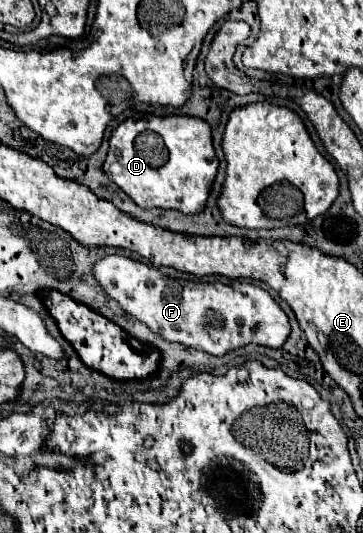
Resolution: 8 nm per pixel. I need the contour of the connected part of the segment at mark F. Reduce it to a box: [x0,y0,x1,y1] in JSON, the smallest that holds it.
[93,254,291,356]

